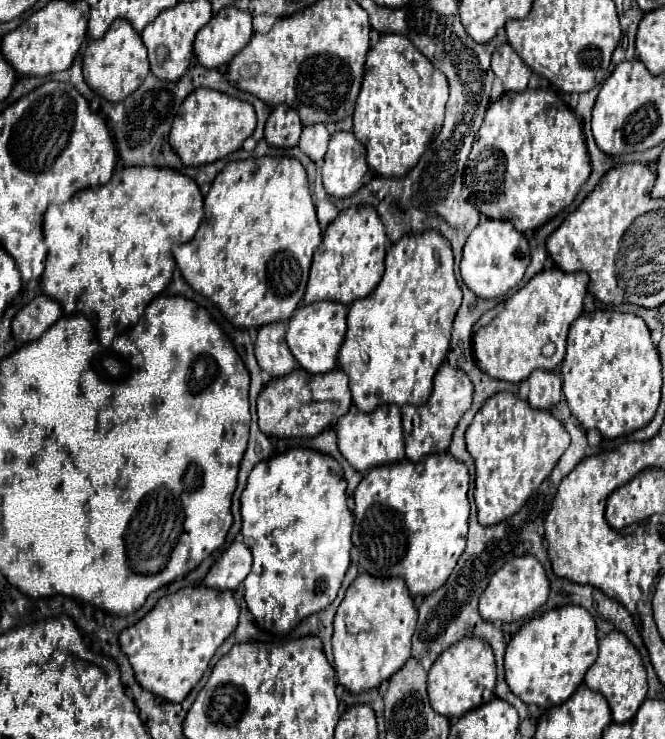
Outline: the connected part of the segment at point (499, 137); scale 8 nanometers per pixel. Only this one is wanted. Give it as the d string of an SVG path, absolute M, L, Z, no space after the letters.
M526 89L522 93L516 93L516 91L506 91L498 101L490 103L488 111L486 111L486 117L484 117L484 123L482 127L478 129L476 137L474 137L474 147L470 151L470 159L466 163L466 169L464 169L464 183L470 191L470 201L474 203L474 207L484 213L486 217L492 217L492 219L506 219L506 221L512 221L514 227L518 231L528 231L528 229L538 229L540 225L544 225L548 219L552 219L554 215L558 215L566 205L570 205L576 197L576 193L580 191L580 187L586 183L586 179L590 177L590 159L588 159L588 151L586 151L586 143L584 143L584 135L582 135L582 127L574 115L574 111L570 107L566 107L566 103L562 99L558 99L552 91L548 89Z

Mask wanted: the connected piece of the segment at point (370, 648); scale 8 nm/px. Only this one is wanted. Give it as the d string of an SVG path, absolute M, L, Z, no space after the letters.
M368 573L358 575L354 583L348 587L334 619L332 647L334 647L334 669L338 683L344 685L350 693L362 693L380 687L382 681L388 681L396 671L400 671L404 663L410 659L410 639L416 629L416 617L418 617L416 607L406 589L406 583L400 577L376 579Z

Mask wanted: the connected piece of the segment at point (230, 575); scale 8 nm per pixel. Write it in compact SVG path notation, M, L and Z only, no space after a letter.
M236 539L212 565L212 569L204 579L204 585L236 591L236 587L250 573L250 567L252 567L252 553L242 539Z

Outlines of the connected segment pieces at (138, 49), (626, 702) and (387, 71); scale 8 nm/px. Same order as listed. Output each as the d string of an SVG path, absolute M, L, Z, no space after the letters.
M116 19L102 39L88 41L88 49L84 55L84 81L100 97L112 103L126 99L132 91L136 91L136 87L140 87L148 71L150 65L146 57L146 47L140 39L140 33L136 33L128 21Z
M616 631L608 633L602 641L600 641L600 655L596 659L596 663L590 667L590 671L586 673L584 683L594 689L600 691L612 709L612 719L616 723L626 723L630 721L638 707L642 705L642 701L646 699L646 691L648 691L648 683L646 683L646 669L642 665L642 657L636 651L636 647L632 647L632 643L628 643L628 639Z
M382 35L370 49L354 109L354 135L366 147L368 167L382 177L406 175L444 123L448 81L404 35Z

